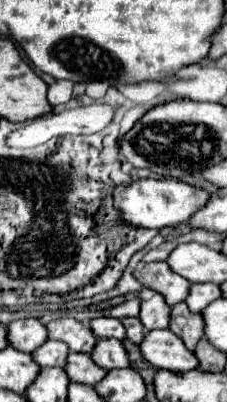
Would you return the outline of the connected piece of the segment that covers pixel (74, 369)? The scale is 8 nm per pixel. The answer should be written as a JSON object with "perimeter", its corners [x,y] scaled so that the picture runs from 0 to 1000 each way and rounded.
{"perimeter":[[[308,878],[291,928],[300,928],[308,948],[370,953],[370,958],[423,958],[458,943],[458,933],[476,923],[458,923],[458,918],[441,918],[441,908],[405,903],[405,888],[379,878]]]}

